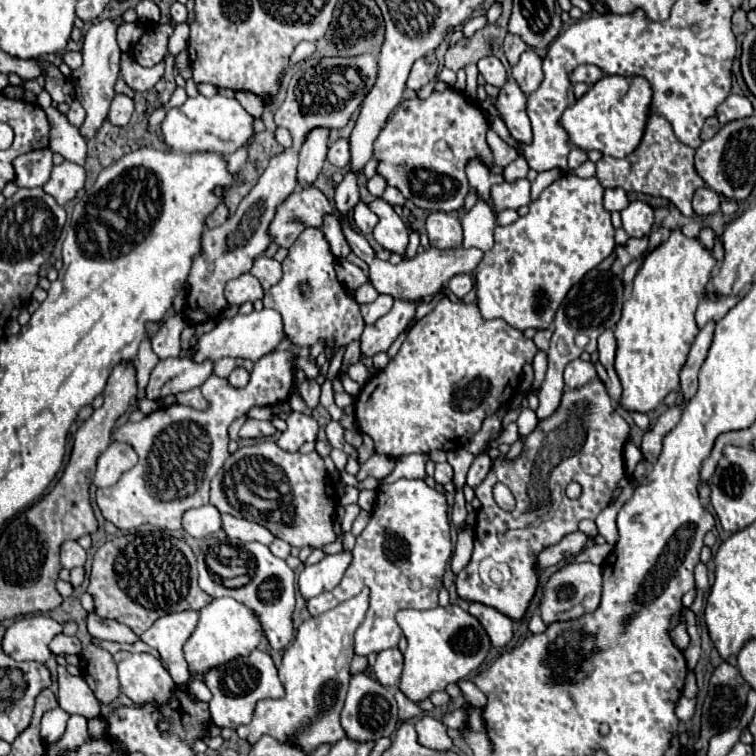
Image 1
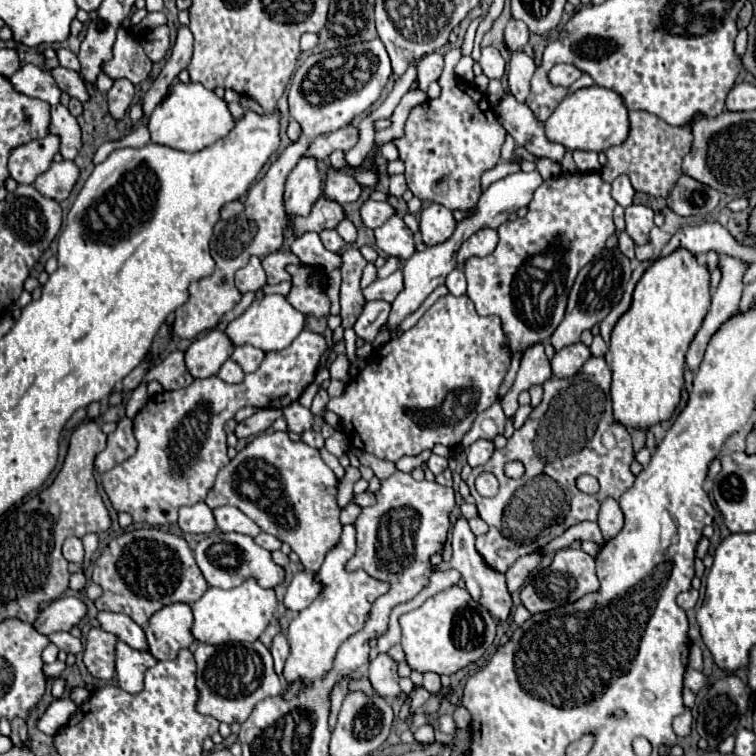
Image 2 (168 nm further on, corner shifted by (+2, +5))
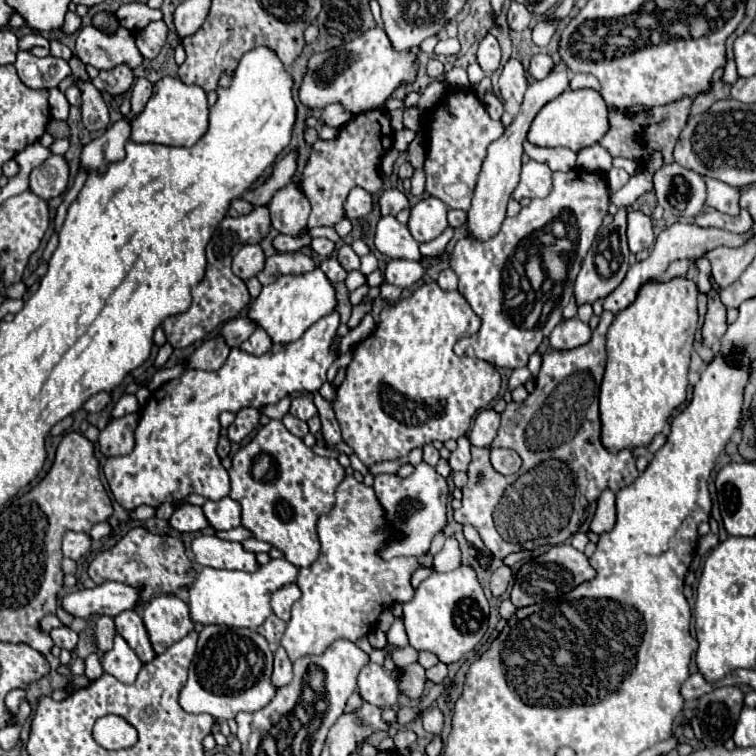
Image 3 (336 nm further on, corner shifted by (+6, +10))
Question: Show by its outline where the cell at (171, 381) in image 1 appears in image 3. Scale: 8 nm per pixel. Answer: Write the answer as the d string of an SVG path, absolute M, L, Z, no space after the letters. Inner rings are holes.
M235 317L231 321L227 321L221 329L219 335L223 337L223 341L229 347L239 347L257 327L251 325L251 321L247 321L247 317Z

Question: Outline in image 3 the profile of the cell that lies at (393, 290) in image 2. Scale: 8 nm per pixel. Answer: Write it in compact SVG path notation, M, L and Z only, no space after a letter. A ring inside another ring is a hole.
M393 259L385 267L385 281L391 285L397 285L401 289L411 287L425 275L425 269L417 261L407 259Z

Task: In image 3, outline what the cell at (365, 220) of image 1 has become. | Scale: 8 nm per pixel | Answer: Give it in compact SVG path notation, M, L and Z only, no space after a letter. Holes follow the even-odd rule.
M387 189L387 191L383 191L381 193L381 197L379 197L379 211L381 211L381 217L385 217L385 215L397 215L401 209L405 209L405 207L409 207L409 201L407 201L407 197L405 197L405 193L403 191L399 191L399 189Z

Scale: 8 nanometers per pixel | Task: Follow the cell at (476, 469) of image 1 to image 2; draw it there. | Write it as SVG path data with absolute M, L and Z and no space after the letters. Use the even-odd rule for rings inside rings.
M477 440L477 442L473 442L473 444L469 446L467 462L469 462L473 468L479 466L479 464L485 464L485 462L491 458L493 450L495 450L495 444L493 444L491 440Z

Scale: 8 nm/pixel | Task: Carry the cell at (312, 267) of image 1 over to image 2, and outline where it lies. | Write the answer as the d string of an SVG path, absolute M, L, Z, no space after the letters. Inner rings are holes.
M289 266L287 270L293 276L293 290L287 296L291 306L307 316L329 314L331 304L321 286L321 272L313 266Z

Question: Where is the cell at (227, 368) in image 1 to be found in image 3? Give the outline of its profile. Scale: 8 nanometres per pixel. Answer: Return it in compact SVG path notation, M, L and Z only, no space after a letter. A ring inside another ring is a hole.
M255 329L255 333L247 339L247 341L243 341L243 345L241 345L241 349L243 351L247 351L247 353L251 353L251 355L263 355L263 353L267 353L269 349L271 349L271 339L269 339L269 335L267 333L263 333L263 329Z

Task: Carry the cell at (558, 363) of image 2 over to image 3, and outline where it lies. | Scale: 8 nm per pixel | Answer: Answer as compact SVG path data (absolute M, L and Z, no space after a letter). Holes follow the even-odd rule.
M573 317L555 327L555 331L549 335L549 345L555 351L569 351L579 345L585 345L589 339L591 339L589 325L579 321L577 317Z

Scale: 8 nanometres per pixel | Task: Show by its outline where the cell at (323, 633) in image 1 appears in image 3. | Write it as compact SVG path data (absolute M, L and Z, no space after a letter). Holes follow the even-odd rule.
M345 477L335 495L337 503L329 519L325 517L325 525L321 525L321 521L317 523L321 555L313 565L299 569L295 581L303 597L293 603L291 619L281 639L291 661L305 655L323 655L338 639L356 642L361 635L371 633L381 611L397 601L407 603L413 597L409 585L413 569L419 565L431 567L431 559L425 555L419 559L397 557L391 561L383 561L375 555L375 551L385 545L389 531L385 531L383 509L379 509L379 501L375 501L371 487L357 483L353 477ZM327 521L333 531L327 531Z

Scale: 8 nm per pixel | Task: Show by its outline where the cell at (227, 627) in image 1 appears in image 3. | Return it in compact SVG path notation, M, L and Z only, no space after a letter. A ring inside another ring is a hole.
M271 559L255 573L203 567L197 573L195 585L191 585L189 589L191 619L193 623L201 623L201 625L215 623L227 627L245 627L255 631L271 615L271 595L277 589L285 587L287 583L295 583L297 571L299 569L285 559Z

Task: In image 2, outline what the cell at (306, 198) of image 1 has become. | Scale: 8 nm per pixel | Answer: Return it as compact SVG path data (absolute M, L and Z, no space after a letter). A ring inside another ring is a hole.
M321 196L307 218L295 218L293 230L295 230L295 236L301 236L303 232L321 232L327 228L333 230L343 218L347 218L345 208Z

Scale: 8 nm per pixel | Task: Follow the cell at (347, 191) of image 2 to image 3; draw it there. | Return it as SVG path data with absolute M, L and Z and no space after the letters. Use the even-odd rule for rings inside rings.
M373 109L367 113L359 113L353 121L341 127L339 137L333 141L317 141L311 149L311 157L305 165L301 177L301 189L311 203L309 227L335 225L343 219L343 201L353 187L361 187L365 191L379 191L383 181L379 177L377 159L369 151L379 151L379 161L387 149L393 147L393 129L389 125L389 117L381 109Z

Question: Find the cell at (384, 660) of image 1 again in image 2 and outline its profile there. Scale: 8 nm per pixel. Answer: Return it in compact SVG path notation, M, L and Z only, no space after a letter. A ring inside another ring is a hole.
M379 654L369 664L369 682L373 690L383 698L397 698L401 694L399 688L399 674L397 662L391 660L387 654Z

